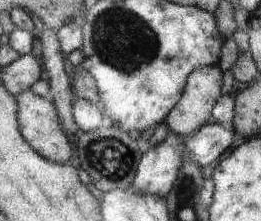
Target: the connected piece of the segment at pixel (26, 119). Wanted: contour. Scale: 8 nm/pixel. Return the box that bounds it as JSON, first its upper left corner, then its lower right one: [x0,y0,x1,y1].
[18,88,75,163]

